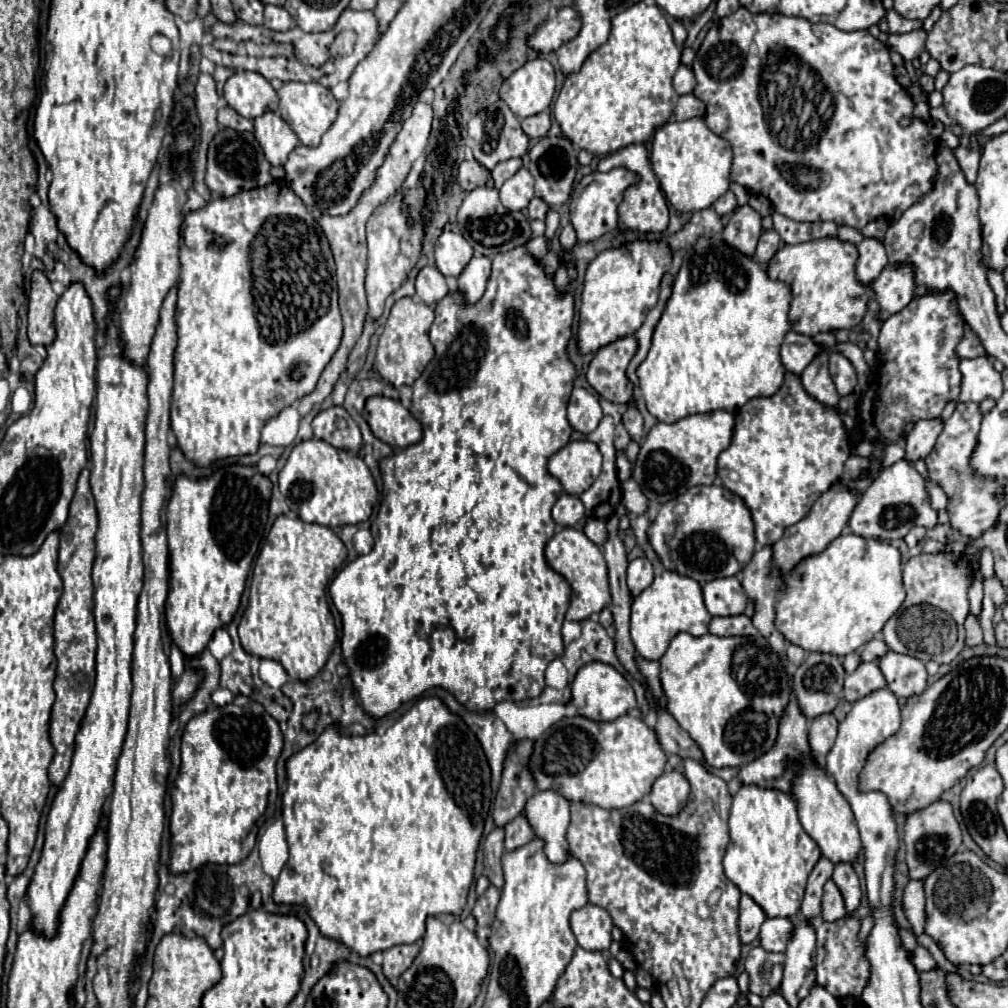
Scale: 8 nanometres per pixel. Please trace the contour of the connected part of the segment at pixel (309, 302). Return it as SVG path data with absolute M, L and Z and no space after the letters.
M277 180L277 184L269 184L265 188L255 188L249 192L239 192L233 198L213 198L203 210L189 214L183 226L201 226L207 234L207 242L199 242L195 246L181 244L179 262L181 262L181 280L179 280L179 298L177 298L177 350L175 350L175 386L171 400L171 428L177 438L179 450L185 454L189 462L195 466L209 466L217 460L231 456L249 456L259 448L259 436L267 420L275 418L283 408L291 406L299 398L311 394L317 386L317 380L323 368L329 364L333 354L341 344L343 322L337 304L337 278L335 278L335 262L329 250L329 242L321 232L319 224L311 220L305 204L295 196L289 184L279 184L285 180Z

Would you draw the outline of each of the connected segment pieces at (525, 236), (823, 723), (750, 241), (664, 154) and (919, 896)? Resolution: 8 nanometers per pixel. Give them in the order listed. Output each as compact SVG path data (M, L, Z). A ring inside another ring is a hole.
M475 188L473 192L467 192L467 196L459 208L459 214L457 214L457 224L459 224L463 238L475 250L475 256L493 258L495 254L509 252L517 246L525 246L527 242L533 240L531 220L525 216L525 212L507 210L501 204L499 192L495 188Z
M831 714L817 716L809 724L809 744L811 752L817 756L817 760L823 760L829 750L833 748L837 738L837 720Z
M741 206L735 210L729 224L721 232L721 240L733 250L753 256L761 230L761 216L751 206Z
M703 118L683 122L667 122L657 128L651 148L651 168L661 184L669 204L679 212L697 212L709 208L719 196L729 190L731 148L721 136L713 134Z
M911 880L903 892L903 912L909 920L911 928L916 936L921 936L925 930L925 894L923 894L923 882Z

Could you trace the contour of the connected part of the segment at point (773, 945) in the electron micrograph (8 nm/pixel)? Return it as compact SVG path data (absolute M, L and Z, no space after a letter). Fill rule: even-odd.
M767 918L761 926L761 934L759 934L759 942L761 948L769 950L769 952L785 952L789 938L793 934L793 920L789 918Z

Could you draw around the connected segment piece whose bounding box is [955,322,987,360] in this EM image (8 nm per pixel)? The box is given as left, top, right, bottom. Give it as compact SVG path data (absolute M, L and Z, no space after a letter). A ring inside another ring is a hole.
M965 322L965 326L963 326L963 330L965 330L965 334L963 334L961 342L959 342L957 348L955 348L957 358L959 358L959 360L973 360L973 358L985 356L987 352L985 352L985 348L983 348L979 336L971 330L971 326L969 326L967 322Z

